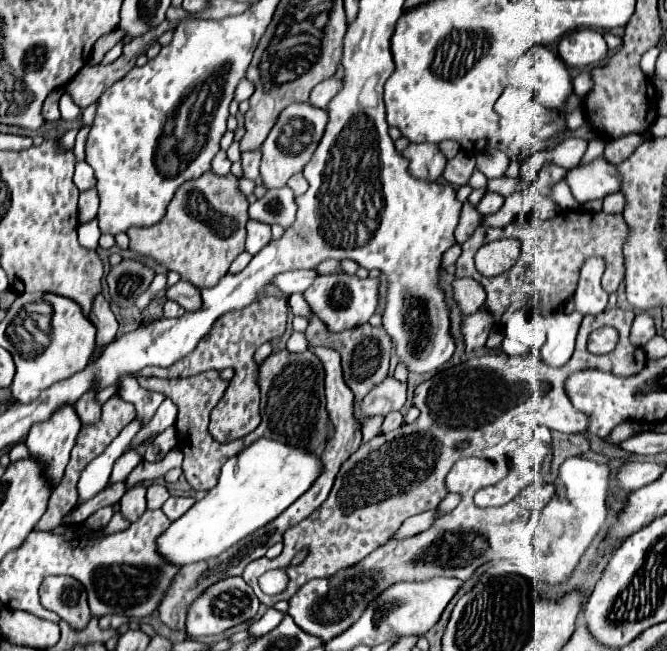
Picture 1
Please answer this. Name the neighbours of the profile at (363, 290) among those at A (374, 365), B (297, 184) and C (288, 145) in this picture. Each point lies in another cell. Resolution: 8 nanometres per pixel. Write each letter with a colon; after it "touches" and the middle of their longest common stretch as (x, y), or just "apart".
A: touches (333, 330)
B: apart
C: apart

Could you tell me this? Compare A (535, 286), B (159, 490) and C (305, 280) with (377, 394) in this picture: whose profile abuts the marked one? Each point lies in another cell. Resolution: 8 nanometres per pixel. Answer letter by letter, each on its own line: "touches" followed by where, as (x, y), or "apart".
A: apart
B: apart
C: apart

